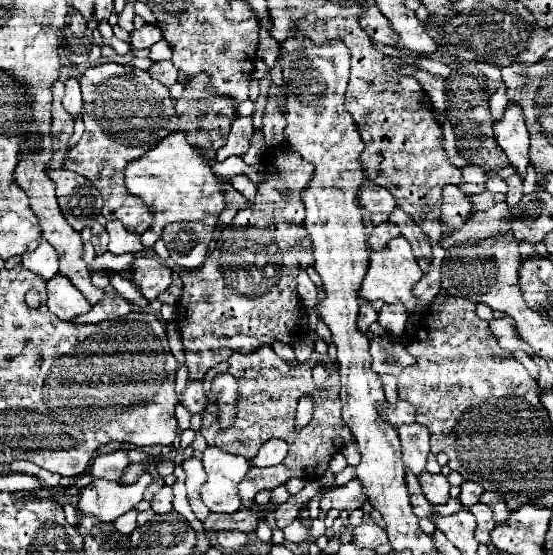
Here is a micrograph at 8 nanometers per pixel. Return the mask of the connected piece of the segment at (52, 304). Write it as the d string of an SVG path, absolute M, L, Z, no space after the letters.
M51 277L47 281L47 309L61 321L69 321L75 315L87 313L91 305L87 299L69 283L67 277Z

